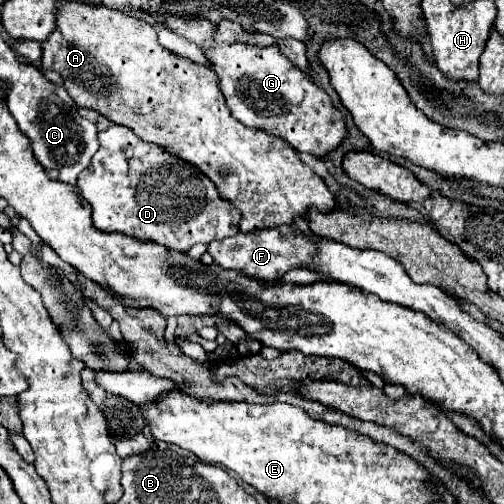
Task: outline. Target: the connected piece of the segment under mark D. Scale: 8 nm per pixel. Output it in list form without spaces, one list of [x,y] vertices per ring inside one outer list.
[[[117,124],[105,132],[99,132],[99,144],[101,146],[91,158],[91,164],[81,172],[77,182],[81,198],[89,202],[93,210],[93,224],[97,230],[121,232],[137,240],[151,240],[165,246],[167,250],[177,252],[187,252],[195,244],[209,244],[239,232],[241,212],[233,206],[233,202],[229,204],[229,200],[219,196],[215,184],[197,166],[157,144],[143,142],[133,134],[133,130]]]

